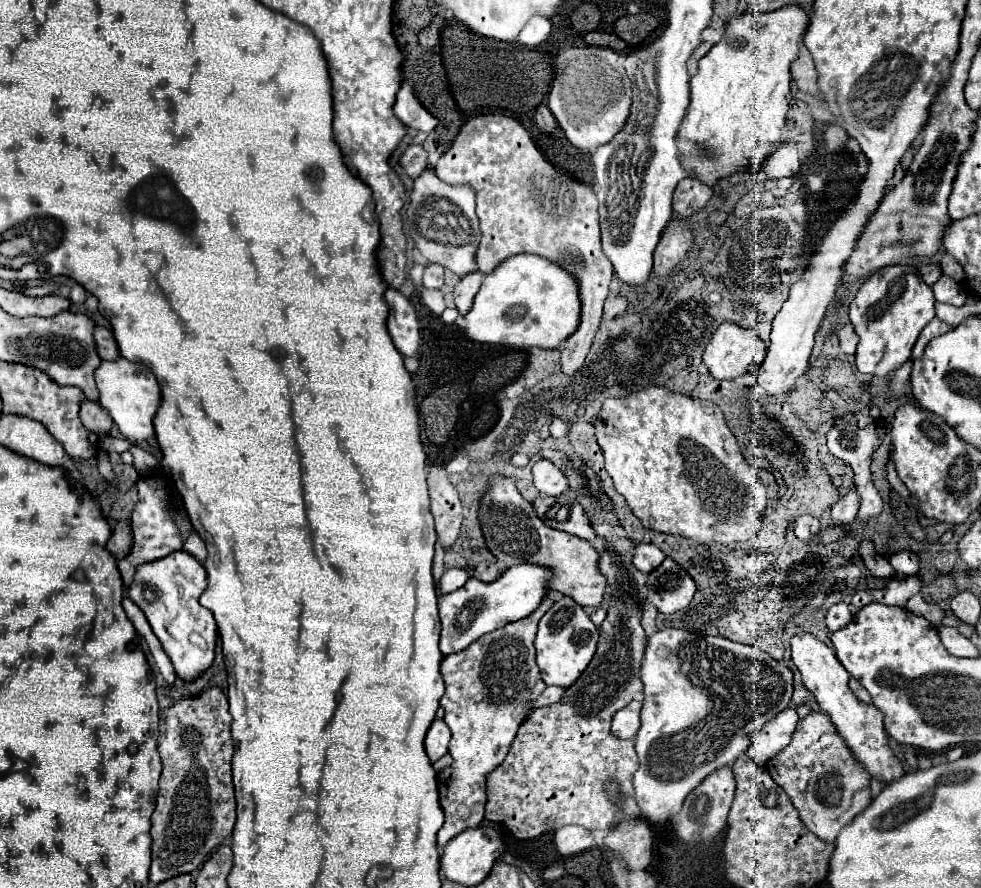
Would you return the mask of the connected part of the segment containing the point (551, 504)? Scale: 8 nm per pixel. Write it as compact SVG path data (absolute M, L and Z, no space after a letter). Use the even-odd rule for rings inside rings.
M563 494L563 496L545 496L545 498L537 498L533 502L537 516L551 528L573 534L581 540L593 542L597 538L595 530L591 528L591 522L583 510L583 506L575 500L575 496L571 494Z

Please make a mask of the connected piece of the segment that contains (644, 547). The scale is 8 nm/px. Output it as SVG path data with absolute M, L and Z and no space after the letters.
M637 544L635 546L635 554L633 554L633 566L639 570L639 572L645 572L649 574L651 570L655 570L661 562L665 560L665 554L651 546L651 544Z

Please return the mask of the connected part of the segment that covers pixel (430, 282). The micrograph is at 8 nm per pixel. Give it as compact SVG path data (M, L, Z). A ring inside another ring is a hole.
M429 264L423 272L423 286L439 290L443 286L443 268L437 264Z

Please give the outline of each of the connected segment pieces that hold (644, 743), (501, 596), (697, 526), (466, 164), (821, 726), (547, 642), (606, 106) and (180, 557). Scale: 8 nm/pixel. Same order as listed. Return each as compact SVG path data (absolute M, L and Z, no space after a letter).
M665 628L647 638L641 680L645 684L645 700L641 728L635 738L639 770L633 776L633 786L641 814L651 822L671 820L703 776L709 776L723 764L733 764L737 756L747 752L751 732L757 732L767 720L785 710L793 694L793 672L785 662L773 660L767 652L751 644L699 636L681 628Z
M519 564L515 568L505 570L499 580L491 584L479 584L479 580L471 578L463 588L439 596L439 618L441 618L441 640L439 650L443 656L457 654L473 644L483 634L489 634L497 628L503 628L509 622L529 616L537 606L539 600L549 592L547 580L551 572L547 568L539 568L535 564Z
M647 388L627 398L605 400L597 416L595 434L605 456L605 470L613 478L615 490L623 494L643 528L689 538L705 546L731 546L735 542L751 544L759 520L757 472L743 458L717 404L673 394L665 388Z
M491 112L485 116L471 118L457 134L453 146L439 158L435 166L435 174L455 186L455 184L467 184L475 190L475 202L477 202L477 218L481 220L481 244L477 252L477 264L479 270L493 272L503 260L529 252L539 254L543 258L549 258L567 272L571 272L579 282L581 292L581 326L579 330L569 336L563 342L561 352L561 372L565 376L575 376L577 370L583 366L583 360L589 352L591 340L599 328L601 316L603 316L603 302L609 292L609 282L613 278L613 266L607 260L607 256L601 250L601 232L599 232L599 214L597 214L597 196L589 186L583 186L565 174L559 174L536 145L531 133L521 122L515 118L509 118L501 112Z
M811 712L799 720L791 744L769 760L765 768L791 798L793 806L799 810L801 822L829 844L833 844L841 828L871 802L871 774L855 760L849 746L835 730L835 724L823 712Z
M561 596L549 608L549 612L539 620L539 630L535 636L535 650L537 650L537 666L541 672L541 680L547 686L561 686L569 688L581 672L591 662L599 640L597 626L589 620L585 610L575 604L571 598Z
M593 46L561 50L555 60L555 80L553 80L551 90L547 94L547 106L553 112L553 116L557 118L559 126L563 128L567 140L575 148L593 152L595 148L611 142L613 136L627 122L629 108L631 108L631 82L627 78L625 68L619 62L619 54L613 52L611 48L593 48Z
M183 550L173 552L163 560L139 566L129 588L129 598L143 610L155 636L163 644L163 650L171 658L177 676L185 682L191 682L207 672L215 660L217 624L211 612L199 604L199 596L205 592L205 588L205 568Z

